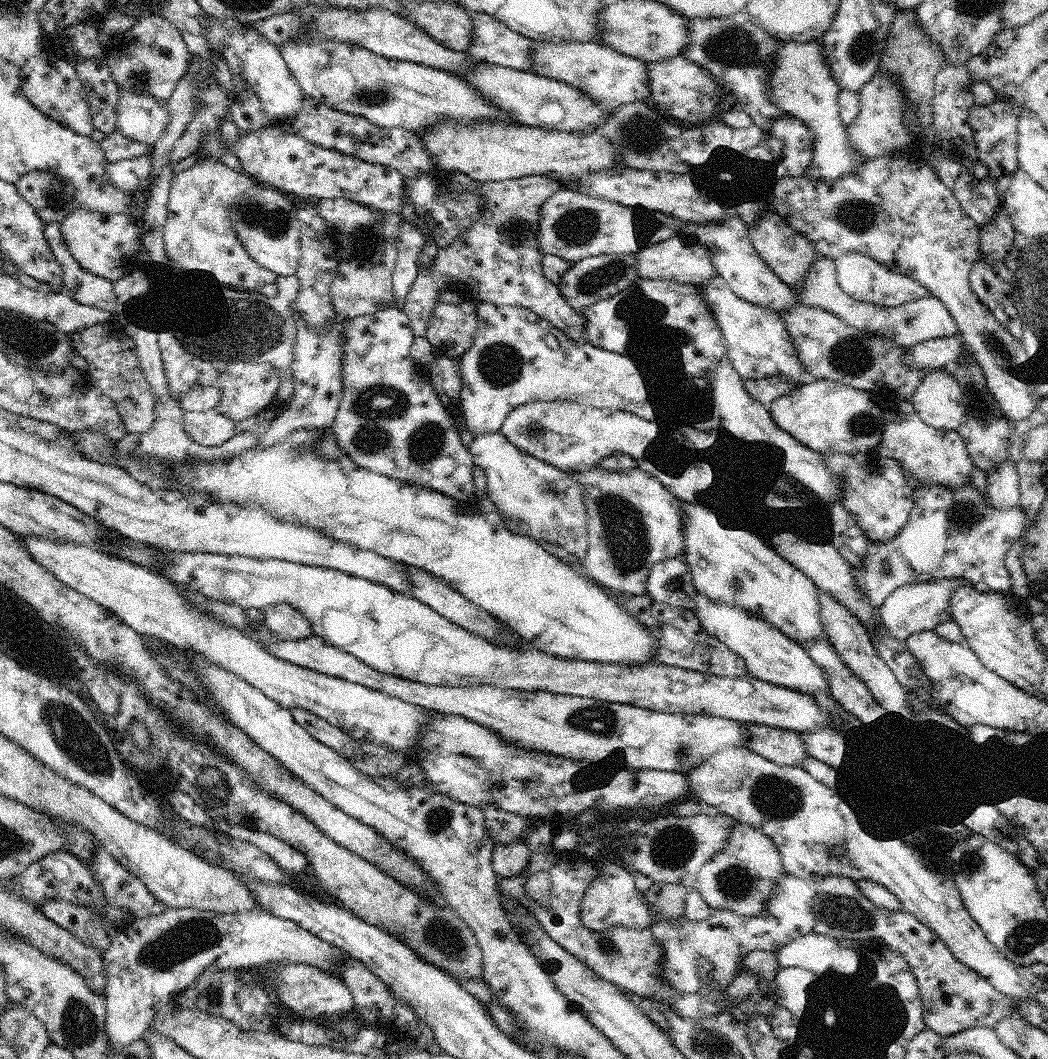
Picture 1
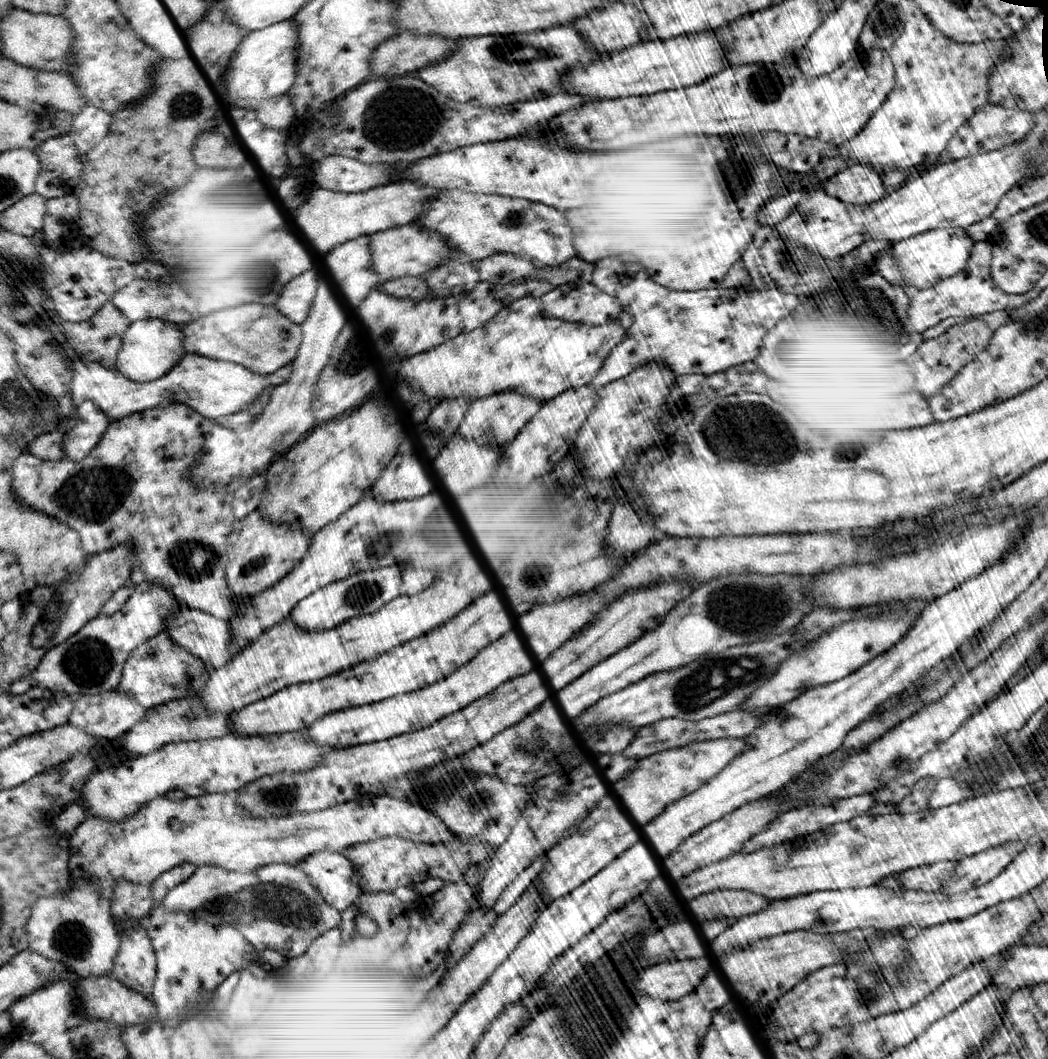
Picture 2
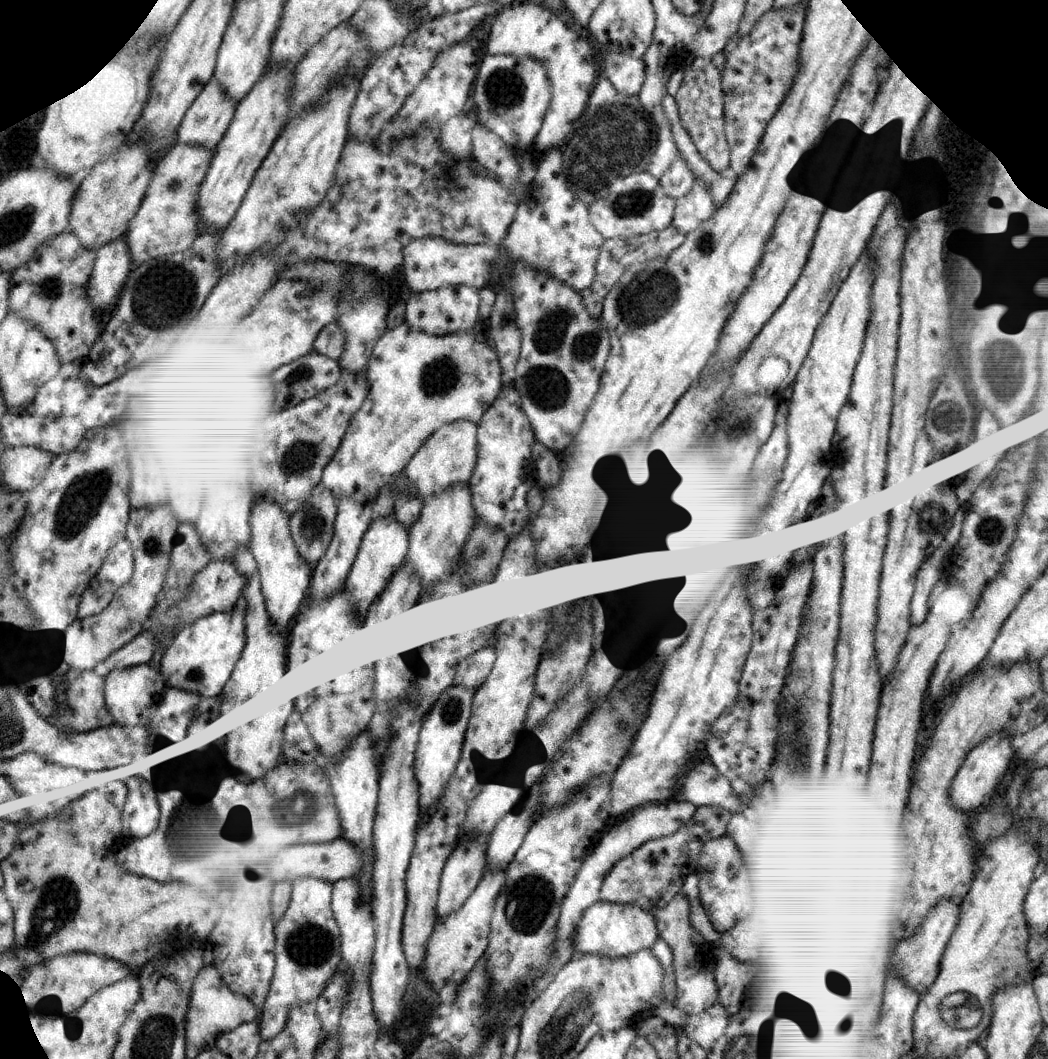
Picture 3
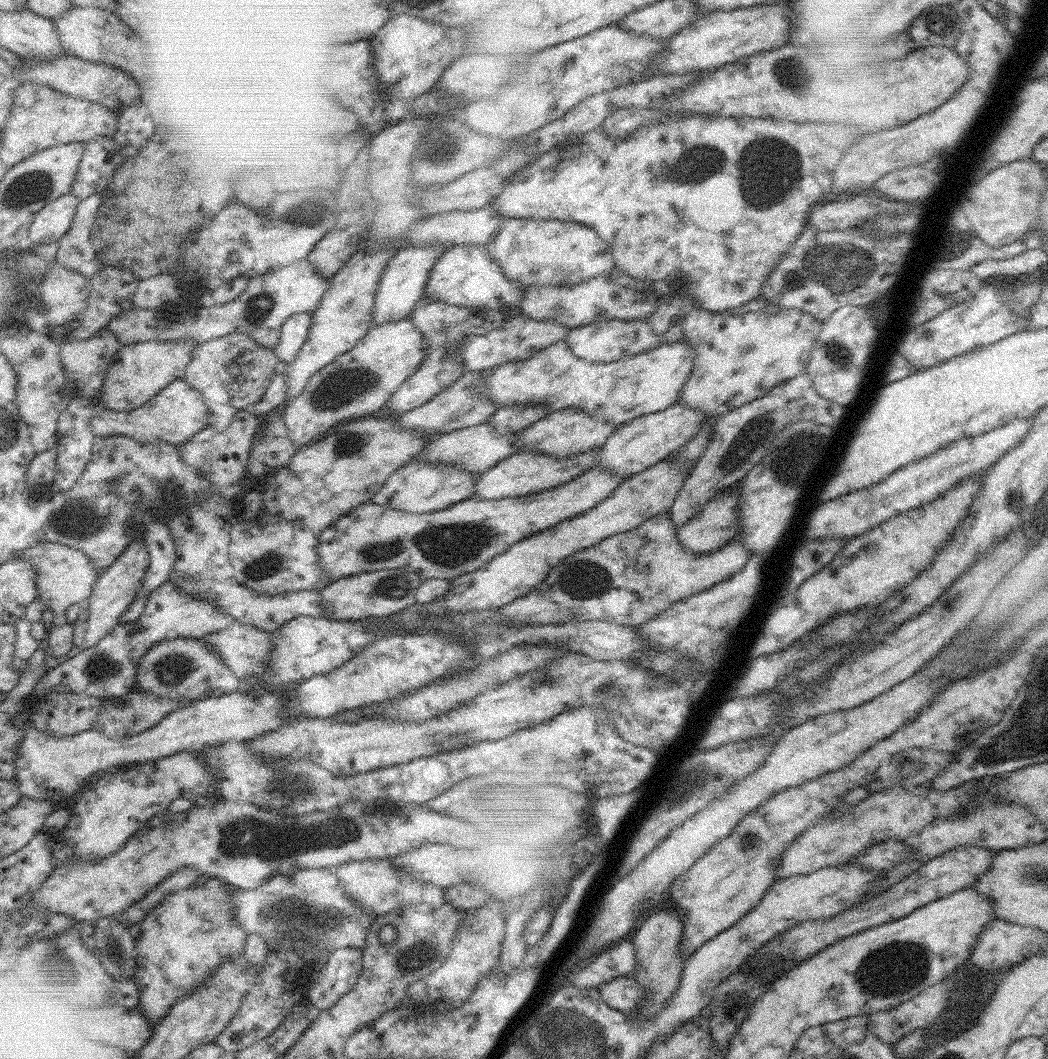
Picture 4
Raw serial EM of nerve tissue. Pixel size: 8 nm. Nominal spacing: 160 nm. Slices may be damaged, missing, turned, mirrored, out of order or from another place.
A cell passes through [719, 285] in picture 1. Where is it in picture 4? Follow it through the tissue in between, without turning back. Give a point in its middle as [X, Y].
[403, 284]

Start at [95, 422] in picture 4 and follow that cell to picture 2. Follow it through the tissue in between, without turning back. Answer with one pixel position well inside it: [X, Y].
[215, 389]

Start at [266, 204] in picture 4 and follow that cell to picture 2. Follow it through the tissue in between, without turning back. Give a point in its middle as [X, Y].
[215, 152]

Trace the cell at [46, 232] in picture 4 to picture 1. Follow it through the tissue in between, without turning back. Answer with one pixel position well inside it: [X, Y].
[1030, 210]

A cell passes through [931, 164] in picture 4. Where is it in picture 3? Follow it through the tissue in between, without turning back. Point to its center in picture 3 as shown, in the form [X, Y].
[528, 28]

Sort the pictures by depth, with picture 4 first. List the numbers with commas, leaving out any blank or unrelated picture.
4, 2, 3, 1

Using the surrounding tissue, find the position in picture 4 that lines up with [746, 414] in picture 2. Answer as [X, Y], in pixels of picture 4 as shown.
[798, 440]

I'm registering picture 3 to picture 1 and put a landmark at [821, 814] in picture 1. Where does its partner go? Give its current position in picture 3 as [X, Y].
[502, 954]

